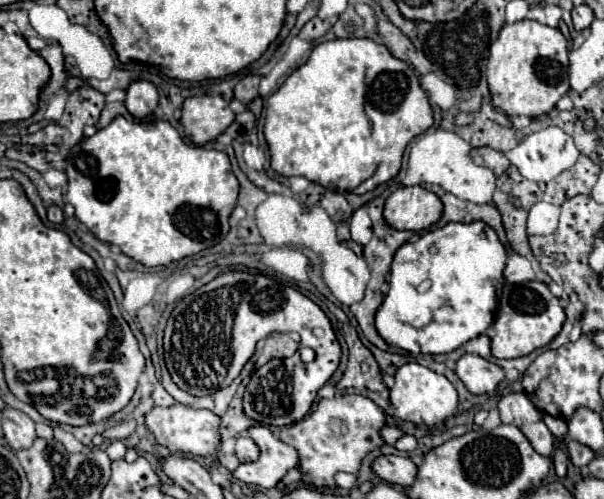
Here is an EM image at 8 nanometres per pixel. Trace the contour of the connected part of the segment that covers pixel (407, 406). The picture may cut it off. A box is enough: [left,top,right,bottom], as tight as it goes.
[389,363,457,427]

